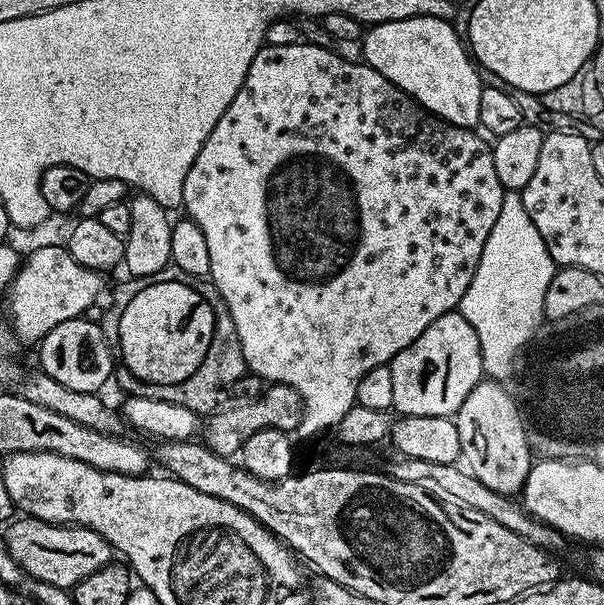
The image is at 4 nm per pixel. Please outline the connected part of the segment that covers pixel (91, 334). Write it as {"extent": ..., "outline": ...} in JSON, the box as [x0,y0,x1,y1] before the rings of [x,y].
{"extent":[39,315,114,393],"outline":[[[82,315],[75,319],[67,319],[67,323],[59,323],[46,337],[39,342],[41,348],[40,372],[51,375],[55,383],[63,383],[63,387],[71,387],[71,391],[87,391],[97,393],[109,381],[113,373],[114,350],[105,337],[101,325],[87,323]]]}

